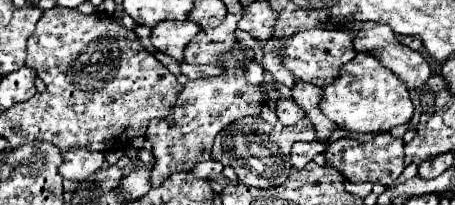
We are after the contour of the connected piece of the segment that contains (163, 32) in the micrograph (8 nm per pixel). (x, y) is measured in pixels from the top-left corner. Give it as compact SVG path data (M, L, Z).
M192 20L184 22L160 22L160 26L152 28L152 44L156 50L172 56L174 60L182 62L184 46L194 38L194 34L200 32L200 26Z

